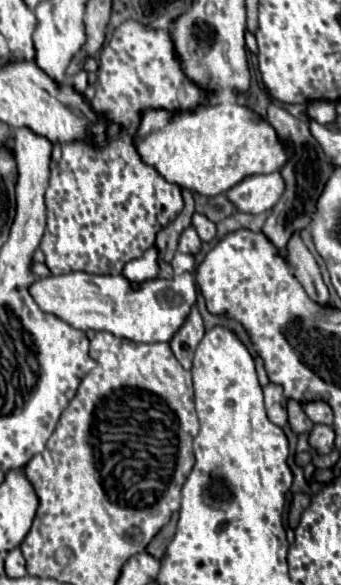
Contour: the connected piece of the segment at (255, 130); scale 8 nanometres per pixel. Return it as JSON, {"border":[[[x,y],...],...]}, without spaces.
{"border":[[[224,102],[214,106],[204,104],[198,106],[194,112],[176,112],[176,114],[162,110],[144,112],[142,124],[136,132],[136,148],[142,160],[148,166],[154,166],[168,182],[204,196],[216,196],[220,192],[228,192],[246,176],[280,170],[294,156],[294,146],[290,142],[280,140],[274,128],[264,118],[260,118],[256,112],[252,112],[246,106],[224,104]]]}

